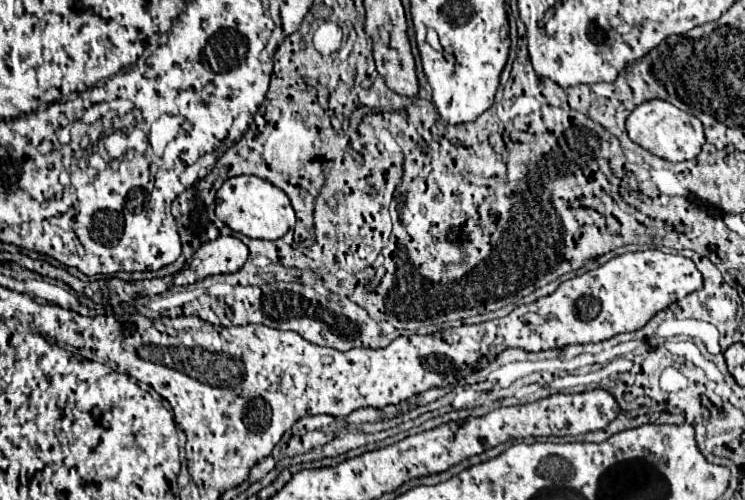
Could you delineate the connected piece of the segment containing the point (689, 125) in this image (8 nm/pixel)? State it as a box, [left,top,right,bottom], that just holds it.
[626,99,706,161]

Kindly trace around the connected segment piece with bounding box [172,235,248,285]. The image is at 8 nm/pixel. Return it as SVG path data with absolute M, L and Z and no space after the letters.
M232 235L218 237L216 241L208 241L196 249L184 269L172 277L172 285L196 283L216 273L234 273L244 265L246 257L248 247L240 239Z

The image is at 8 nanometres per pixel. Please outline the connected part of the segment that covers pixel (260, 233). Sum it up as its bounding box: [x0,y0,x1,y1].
[216,175,296,241]

